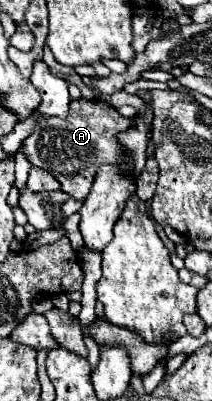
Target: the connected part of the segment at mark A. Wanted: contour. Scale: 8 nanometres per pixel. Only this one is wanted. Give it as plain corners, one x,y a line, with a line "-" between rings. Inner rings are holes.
78,99
70,103
70,113
64,119
36,117
36,127
22,141
20,151
34,167
52,173
70,197
86,199
98,167
102,163
116,163
120,159
114,135
128,125
132,125
132,119
122,117
104,99

